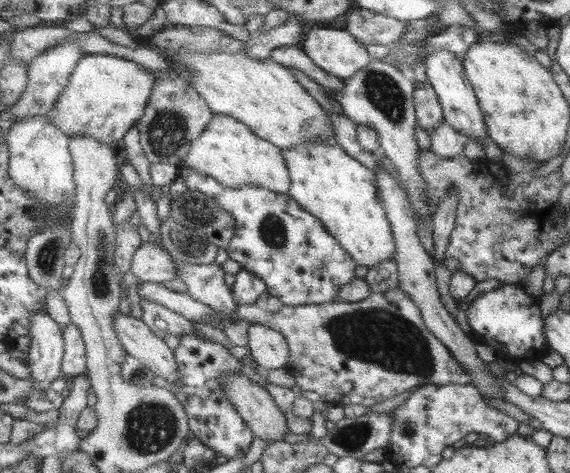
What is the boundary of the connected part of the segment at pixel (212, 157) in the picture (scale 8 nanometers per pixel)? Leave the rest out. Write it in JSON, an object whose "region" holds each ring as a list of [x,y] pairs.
{"region":[[[215,114],[207,130],[193,144],[191,152],[183,161],[182,166],[197,169],[198,172],[215,177],[225,186],[241,188],[245,184],[271,188],[279,193],[291,193],[293,179],[291,169],[287,165],[287,157],[283,148],[262,139],[249,127],[235,116]]]}

